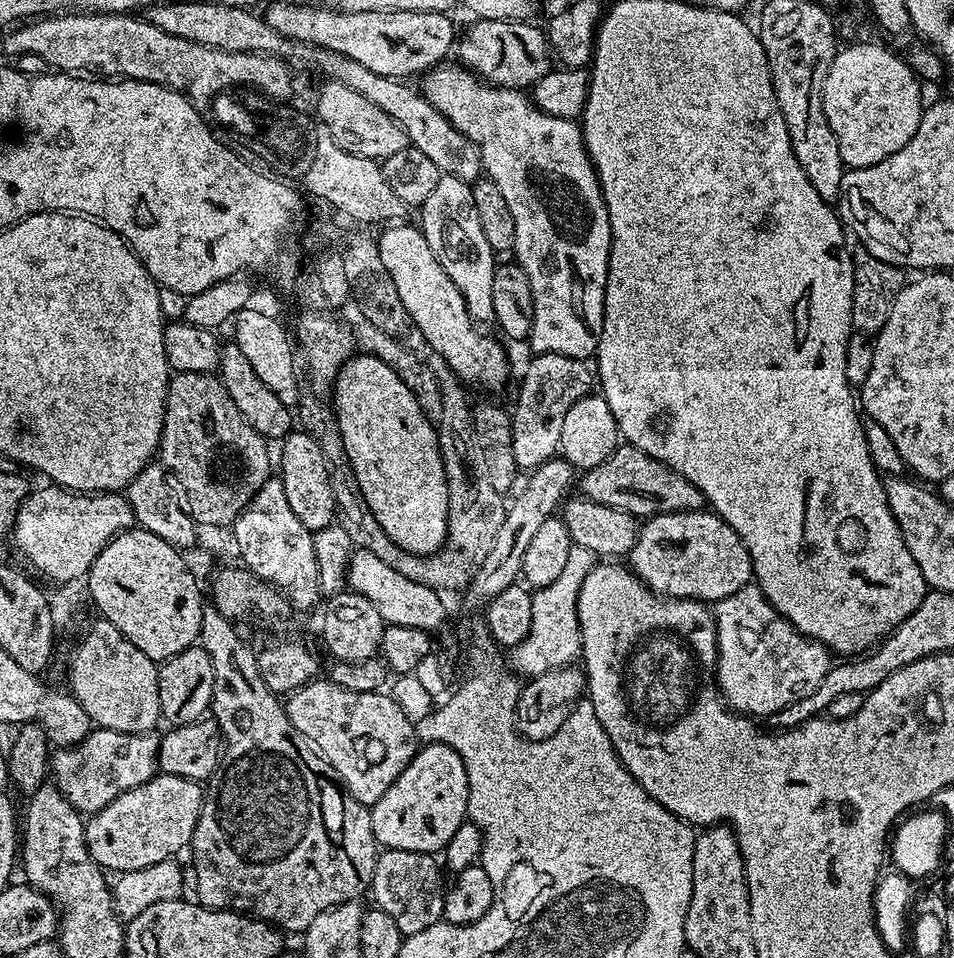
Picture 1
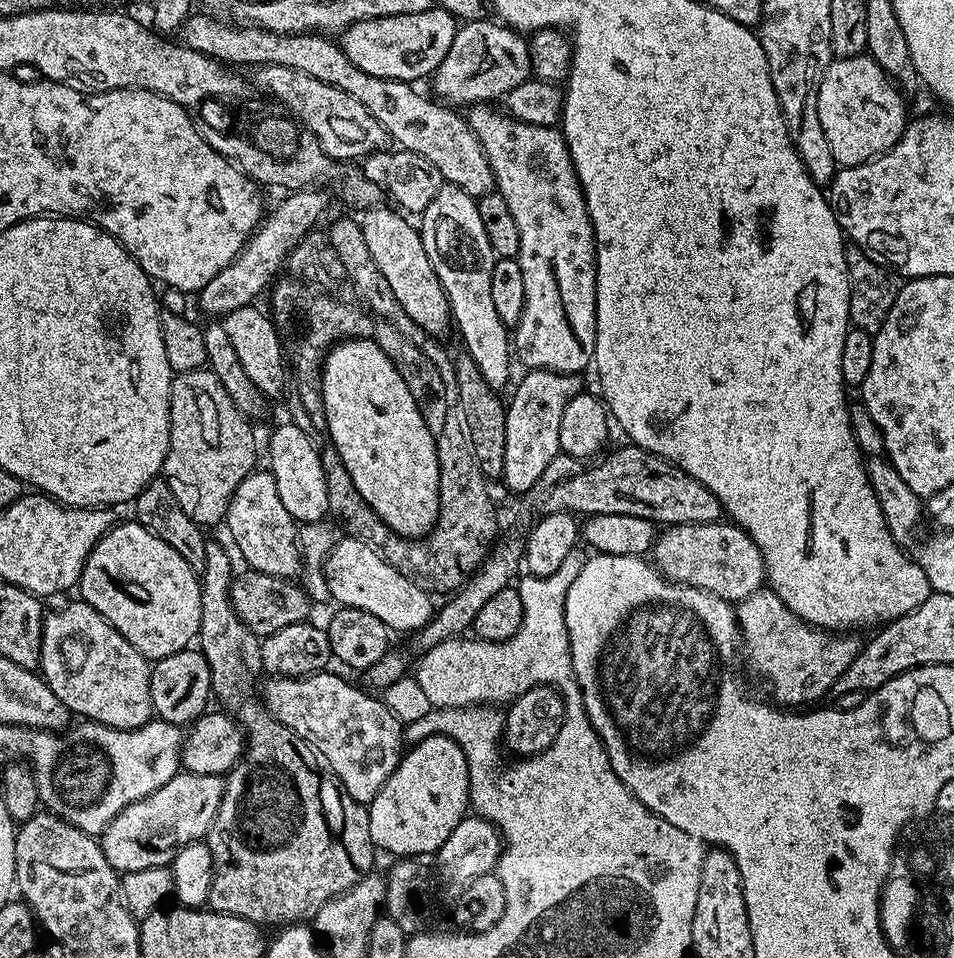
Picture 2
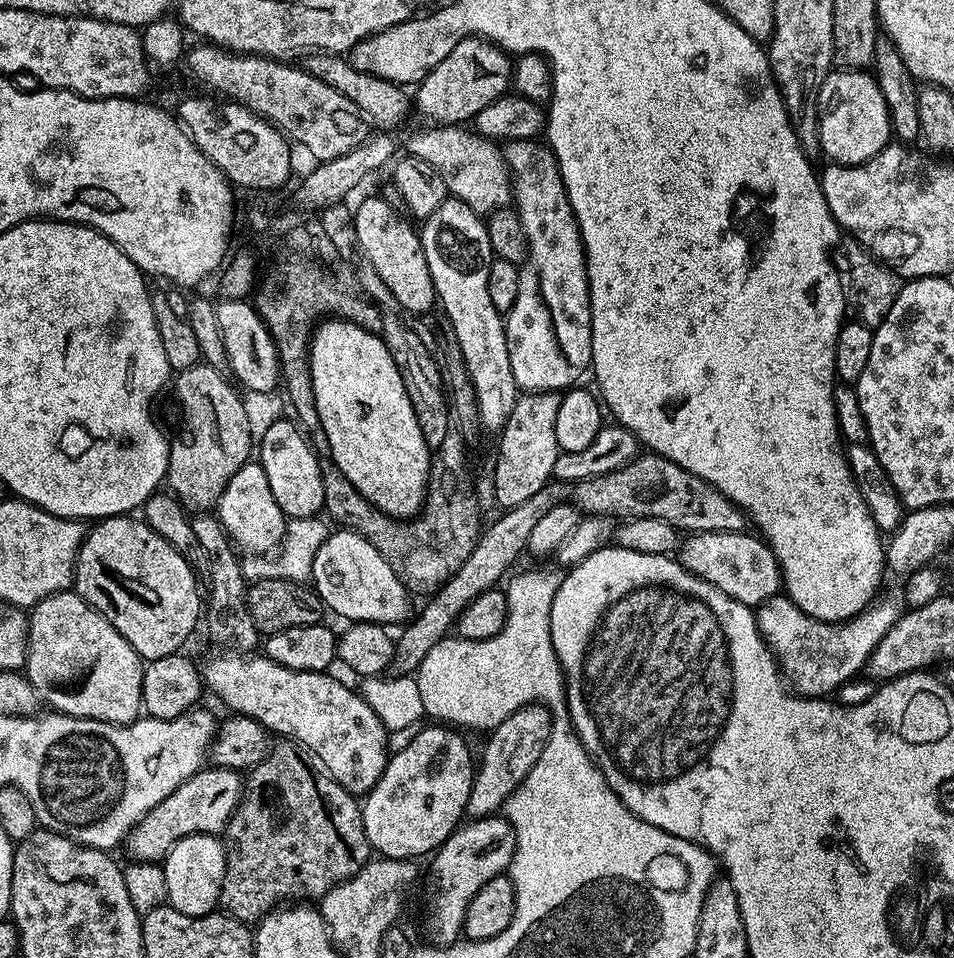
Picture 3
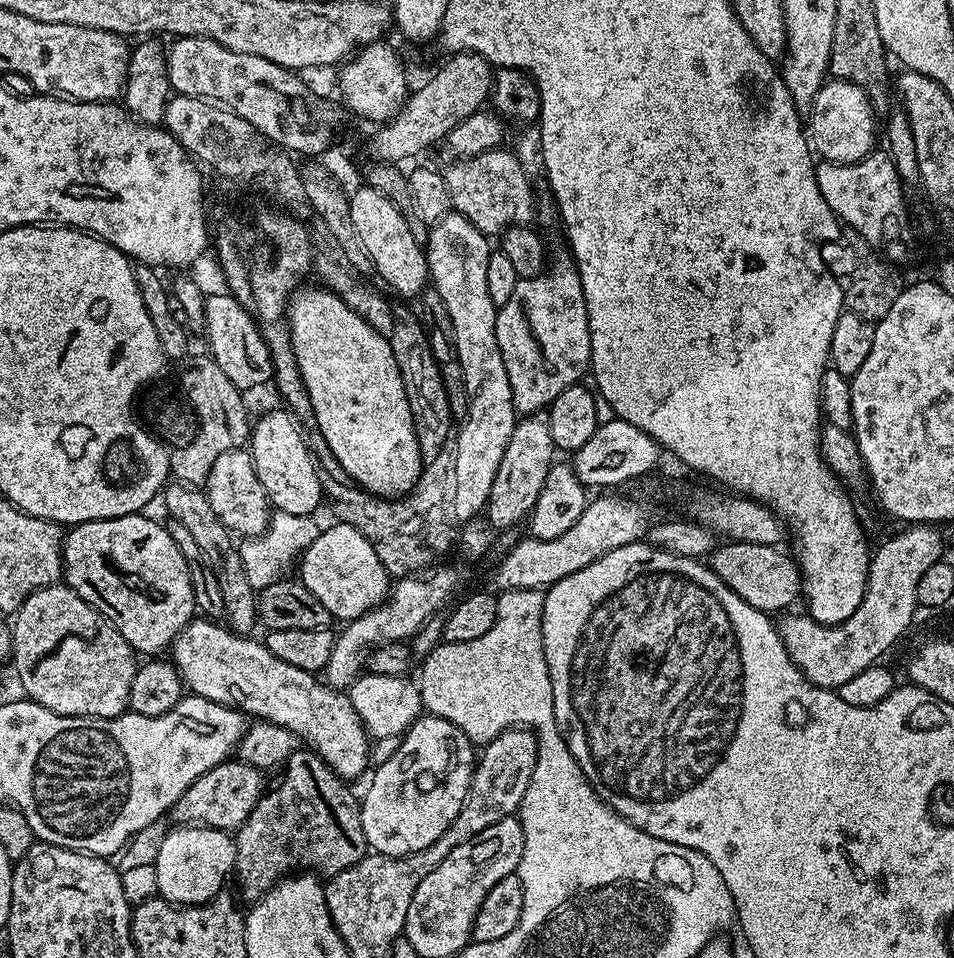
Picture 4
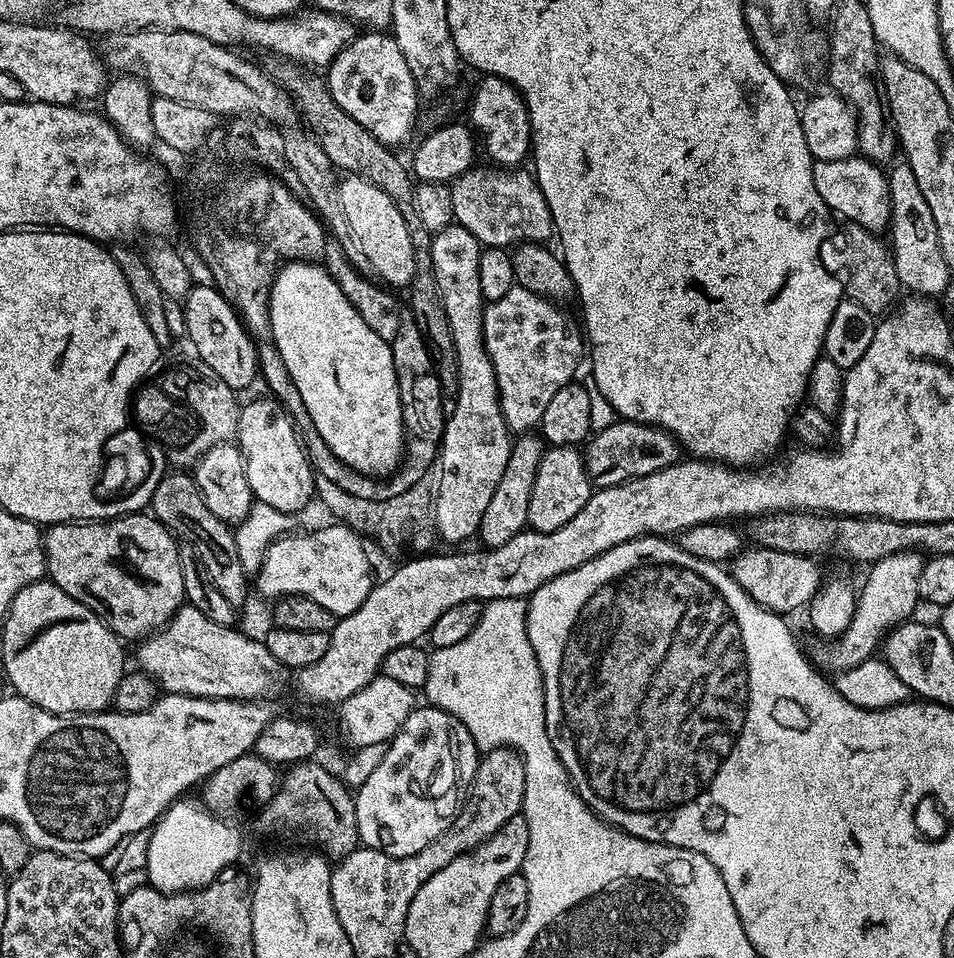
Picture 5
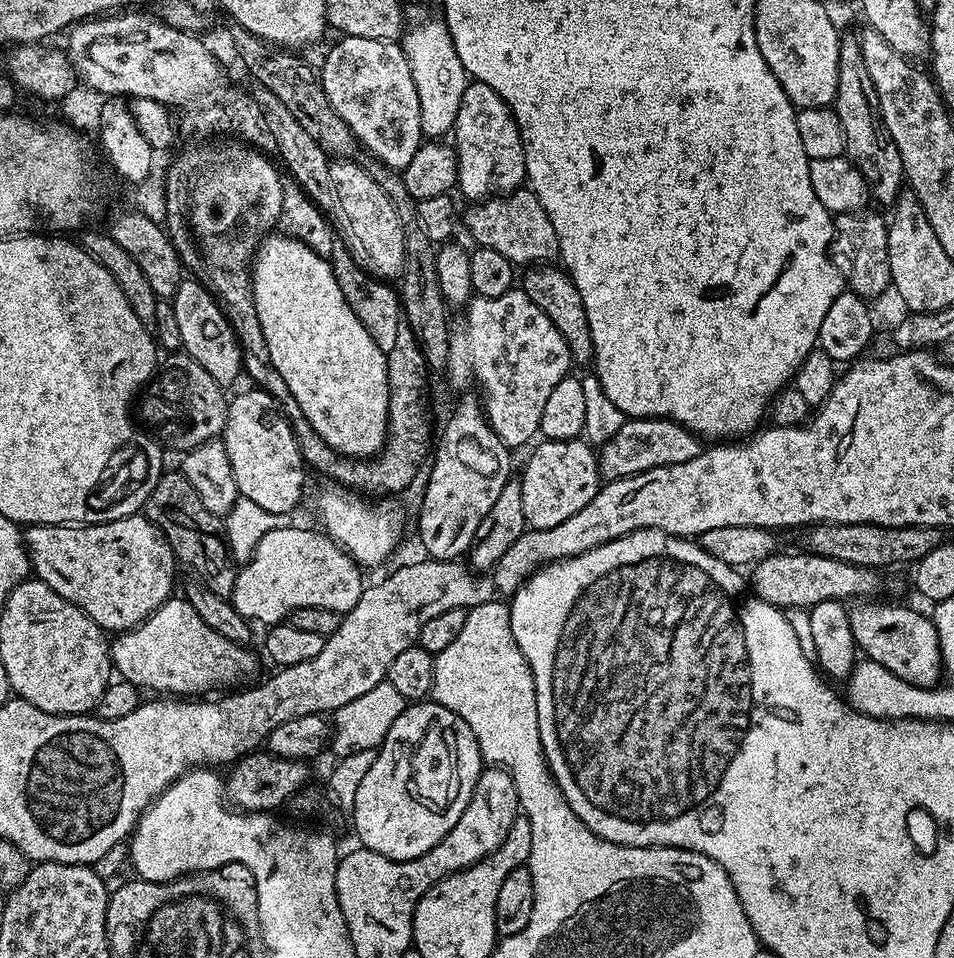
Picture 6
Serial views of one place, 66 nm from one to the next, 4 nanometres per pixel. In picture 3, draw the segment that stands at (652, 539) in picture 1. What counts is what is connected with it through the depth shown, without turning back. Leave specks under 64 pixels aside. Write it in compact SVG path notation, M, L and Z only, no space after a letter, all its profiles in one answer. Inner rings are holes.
M697 532L689 535L678 549L680 565L698 578L718 586L722 594L749 606L765 604L771 596L782 592L780 563L769 546L759 535L743 532Z

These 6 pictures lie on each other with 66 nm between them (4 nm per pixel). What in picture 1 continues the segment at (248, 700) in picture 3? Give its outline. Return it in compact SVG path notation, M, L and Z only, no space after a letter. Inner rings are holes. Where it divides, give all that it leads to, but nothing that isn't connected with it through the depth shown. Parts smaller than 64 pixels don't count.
M317 678L291 693L287 697L286 707L290 722L294 722L294 726L302 730L302 734L306 734L313 748L326 762L330 762L330 766L334 766L344 787L350 790L352 797L360 804L376 804L378 798L382 798L382 794L390 790L398 774L402 774L402 770L406 770L408 763L416 757L416 725L387 691L355 692L332 683L331 679Z

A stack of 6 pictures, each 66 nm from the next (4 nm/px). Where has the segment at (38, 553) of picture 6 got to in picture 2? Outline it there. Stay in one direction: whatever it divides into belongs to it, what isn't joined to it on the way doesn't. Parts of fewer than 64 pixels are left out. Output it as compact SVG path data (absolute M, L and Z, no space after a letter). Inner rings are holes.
M137 522L113 523L112 529L96 543L94 550L90 550L80 575L78 596L85 604L94 606L94 610L98 610L98 614L102 614L102 618L106 618L110 626L114 626L114 630L118 630L118 634L122 634L122 638L126 638L126 642L137 648L149 662L189 647L200 631L202 602L197 569L188 564L173 546Z

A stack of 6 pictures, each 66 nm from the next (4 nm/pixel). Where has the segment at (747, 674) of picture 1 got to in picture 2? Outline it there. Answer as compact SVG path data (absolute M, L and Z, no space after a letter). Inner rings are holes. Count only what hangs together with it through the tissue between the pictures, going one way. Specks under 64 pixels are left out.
M767 586L739 601L735 609L747 667L749 664L772 687L771 699L780 706L812 706L823 701L820 699L831 693L834 682L862 647L862 640L856 637L859 635L837 634L807 624Z

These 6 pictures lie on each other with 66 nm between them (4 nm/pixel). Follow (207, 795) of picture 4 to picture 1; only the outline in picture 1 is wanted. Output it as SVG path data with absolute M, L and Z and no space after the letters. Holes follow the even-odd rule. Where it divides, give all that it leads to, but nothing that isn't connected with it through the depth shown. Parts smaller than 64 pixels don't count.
M157 774L142 786L118 794L118 798L114 798L114 802L102 810L91 813L84 826L85 846L93 861L109 873L114 872L113 874L142 870L163 860L171 860L178 854L175 852L180 852L183 848L185 851L191 845L205 795L205 789L197 781Z

